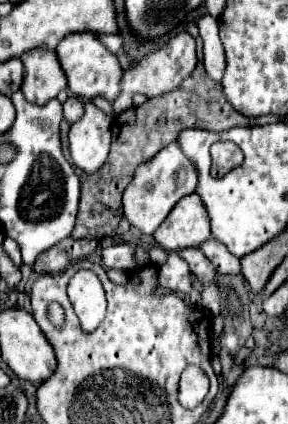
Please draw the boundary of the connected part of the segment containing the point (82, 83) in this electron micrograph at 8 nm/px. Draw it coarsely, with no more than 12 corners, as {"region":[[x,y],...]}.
{"region":[[71,33],[57,45],[77,97],[121,91],[123,69],[97,33]]}

